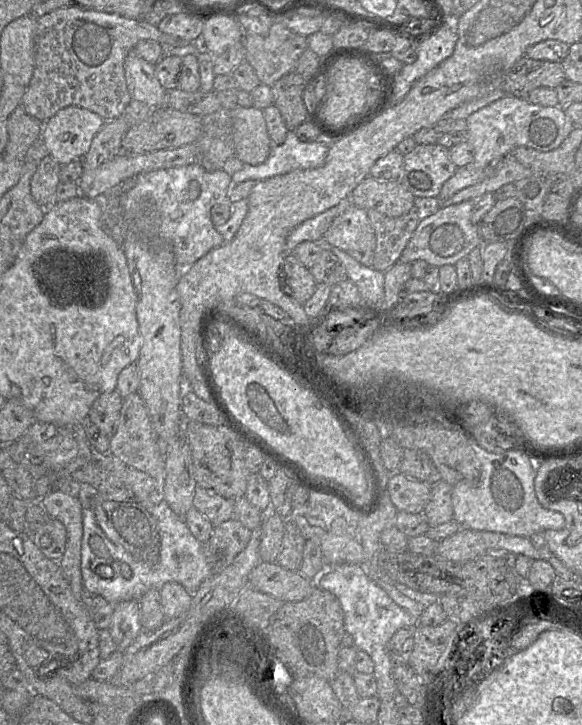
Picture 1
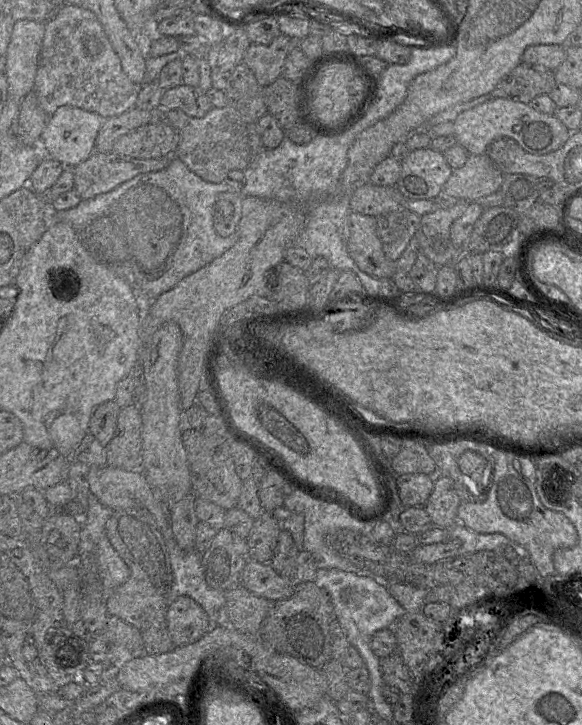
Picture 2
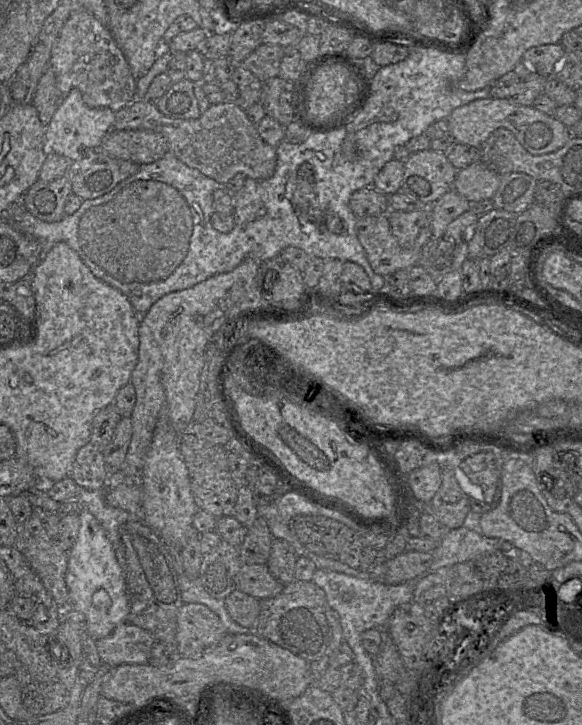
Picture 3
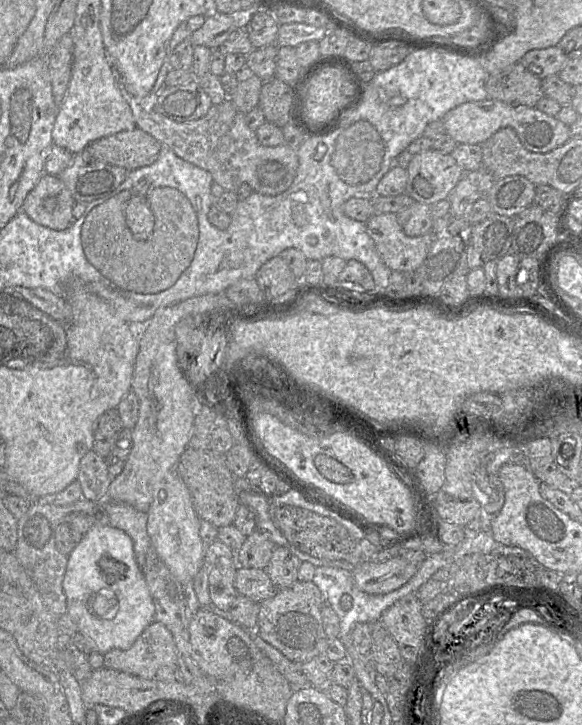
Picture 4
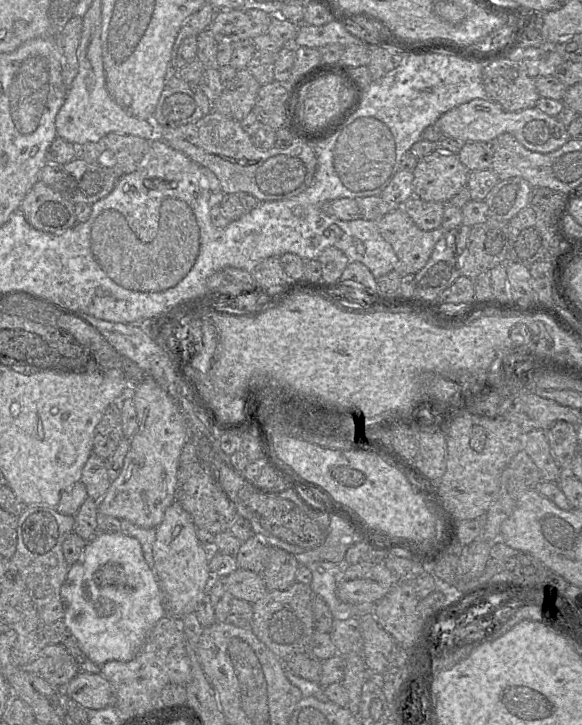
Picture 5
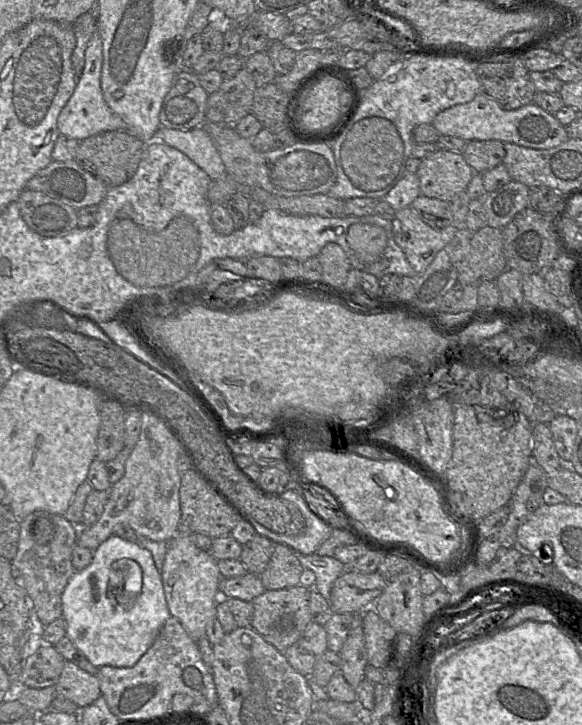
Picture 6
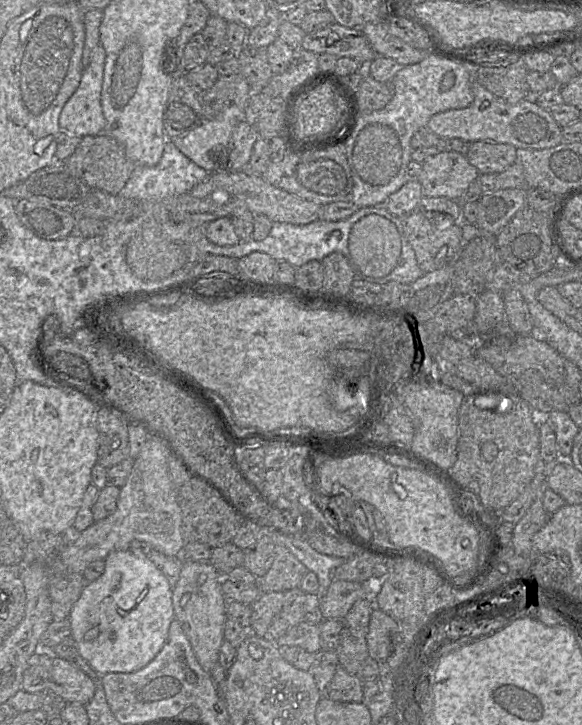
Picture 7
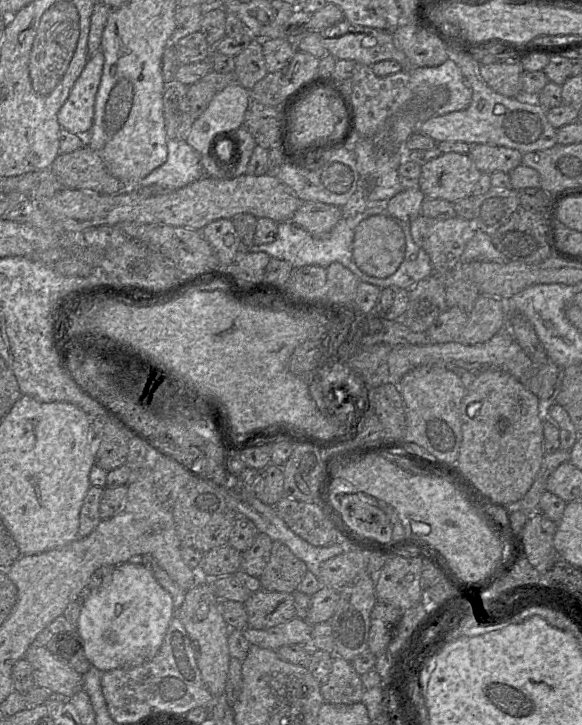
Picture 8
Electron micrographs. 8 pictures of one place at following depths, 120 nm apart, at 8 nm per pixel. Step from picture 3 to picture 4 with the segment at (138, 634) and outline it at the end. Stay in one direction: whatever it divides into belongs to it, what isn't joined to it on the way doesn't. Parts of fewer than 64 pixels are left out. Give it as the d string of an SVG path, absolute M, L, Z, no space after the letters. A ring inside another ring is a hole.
M154 621L129 649L112 649L103 658L106 668L153 679L160 667L177 664L177 649L172 633Z

